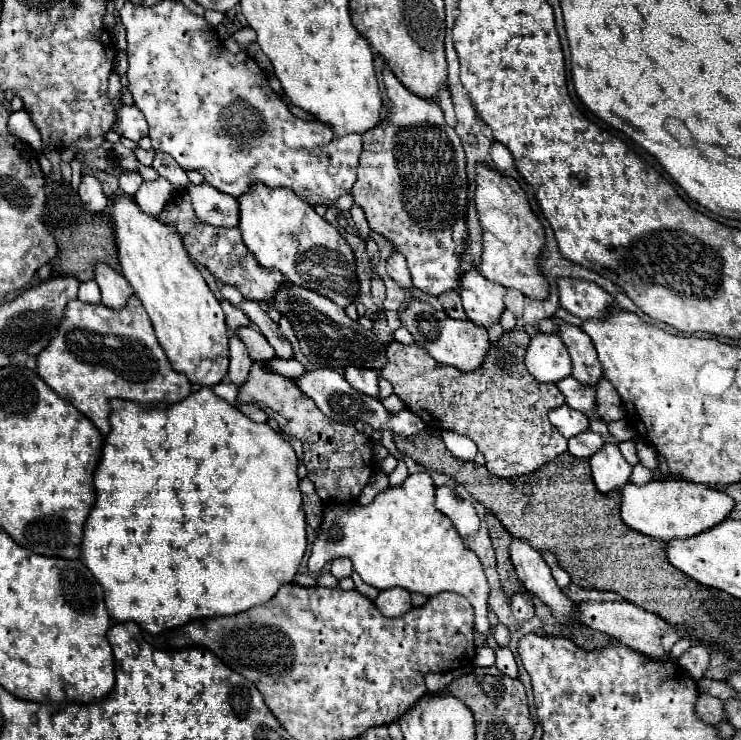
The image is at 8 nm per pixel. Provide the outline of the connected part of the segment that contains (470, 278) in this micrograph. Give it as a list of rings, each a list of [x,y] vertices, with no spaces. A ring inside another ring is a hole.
[[[475,266],[459,276],[459,294],[463,298],[467,318],[485,328],[499,320],[499,314],[505,308],[505,292],[505,286],[485,280]]]

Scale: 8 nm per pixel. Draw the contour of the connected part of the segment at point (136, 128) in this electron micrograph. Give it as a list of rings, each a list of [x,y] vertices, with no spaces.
[[[123,106],[113,130],[123,138],[139,142],[149,134],[149,124],[145,124],[145,116],[141,116],[141,110],[137,106]]]

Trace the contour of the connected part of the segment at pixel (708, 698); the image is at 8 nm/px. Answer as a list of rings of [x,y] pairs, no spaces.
[[[701,692],[697,702],[695,702],[695,714],[699,720],[703,720],[705,724],[717,724],[723,720],[723,702],[707,692]]]

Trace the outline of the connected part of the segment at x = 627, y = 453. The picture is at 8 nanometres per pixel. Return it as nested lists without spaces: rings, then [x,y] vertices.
[[[633,440],[621,442],[621,444],[619,444],[619,450],[621,450],[621,454],[623,454],[633,466],[639,464],[639,458],[637,458],[637,454],[635,454],[635,442],[633,442]]]

